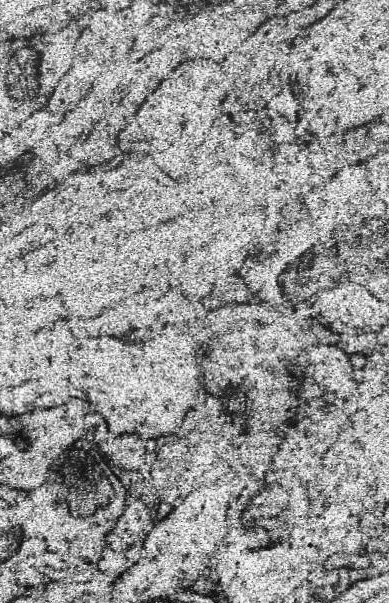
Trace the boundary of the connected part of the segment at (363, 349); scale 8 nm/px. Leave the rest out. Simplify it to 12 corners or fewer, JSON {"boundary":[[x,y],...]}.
{"boundary":[[341,333],[337,345],[345,353],[371,349],[365,333]]}

